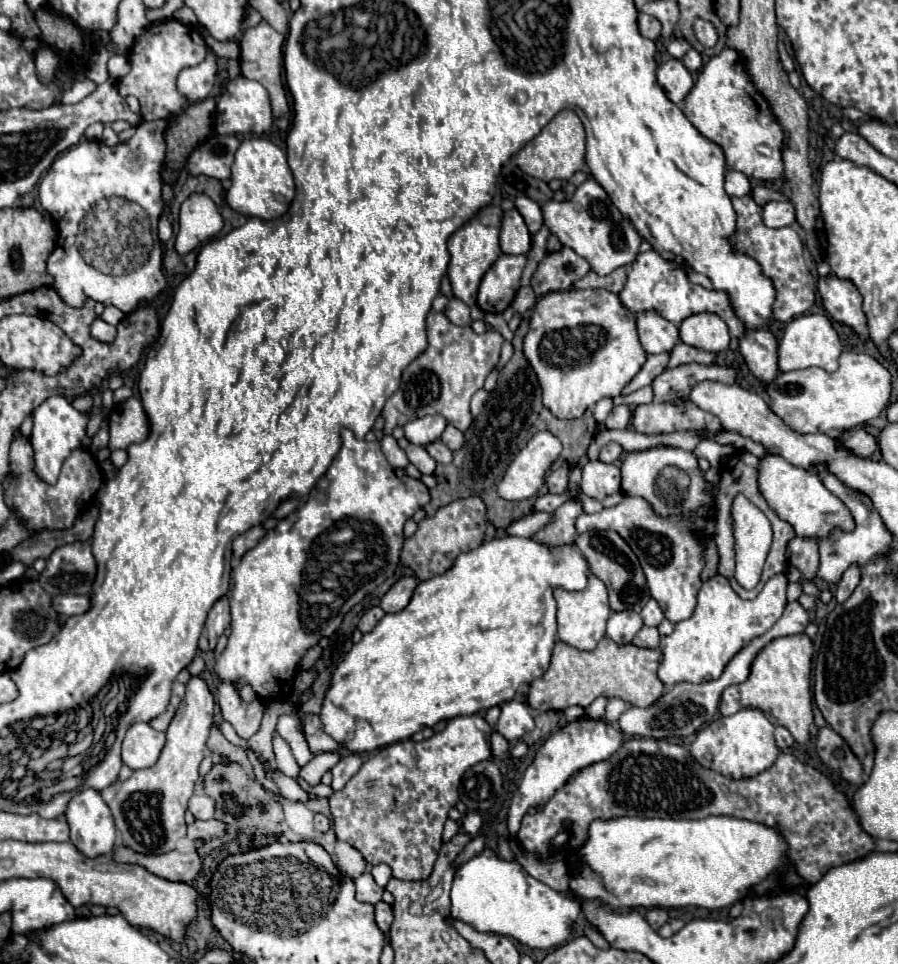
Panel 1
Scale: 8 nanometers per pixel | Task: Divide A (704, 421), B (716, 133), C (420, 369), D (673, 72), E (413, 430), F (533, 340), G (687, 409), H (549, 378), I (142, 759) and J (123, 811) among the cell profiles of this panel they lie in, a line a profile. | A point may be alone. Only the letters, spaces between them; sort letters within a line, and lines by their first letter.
A G
B
C
D
E
F H
I
J

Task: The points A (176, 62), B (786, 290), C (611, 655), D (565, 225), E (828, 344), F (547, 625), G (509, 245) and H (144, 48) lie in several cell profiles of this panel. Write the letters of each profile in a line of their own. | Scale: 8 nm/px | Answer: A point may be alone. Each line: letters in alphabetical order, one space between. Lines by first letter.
A H
B
C
D
E
F
G

